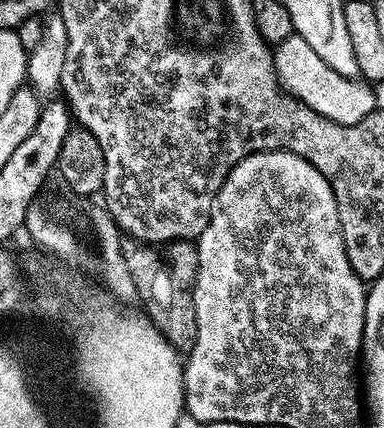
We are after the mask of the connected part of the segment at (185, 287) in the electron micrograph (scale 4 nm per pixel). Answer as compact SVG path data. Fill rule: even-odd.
M127 239L123 242L123 253L126 266L133 275L136 291L139 292L138 300L147 304L146 316L163 333L175 350L183 355L190 353L195 342L195 280L199 266L198 244L195 241L168 241L167 244L158 246Z

